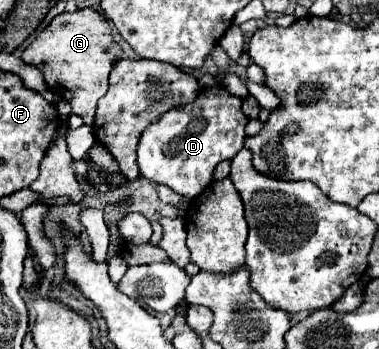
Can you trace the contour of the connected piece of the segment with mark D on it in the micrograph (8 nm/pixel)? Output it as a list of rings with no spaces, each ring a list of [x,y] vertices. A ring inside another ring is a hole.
[[[220,84],[206,88],[194,102],[168,110],[144,130],[138,142],[140,174],[150,182],[172,188],[176,194],[196,198],[212,182],[214,168],[244,146],[246,122],[240,98],[228,94]]]

